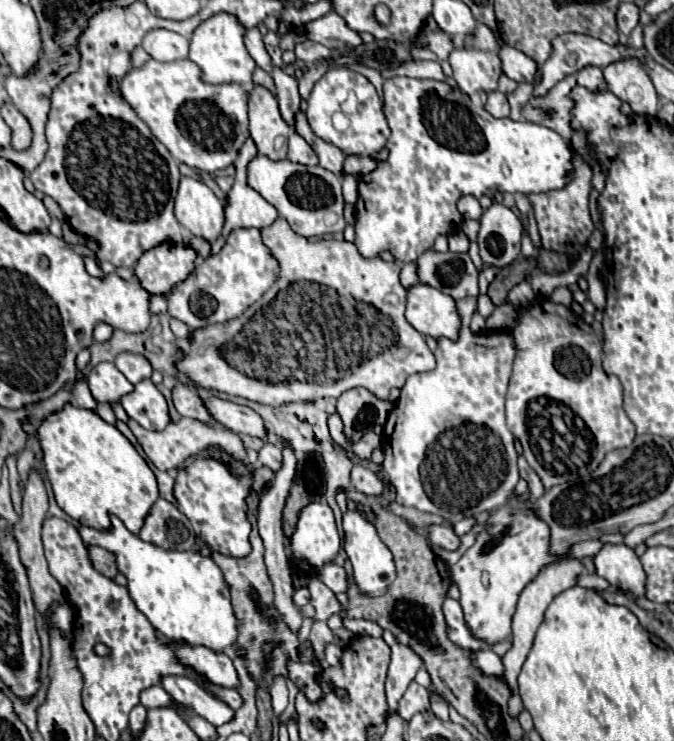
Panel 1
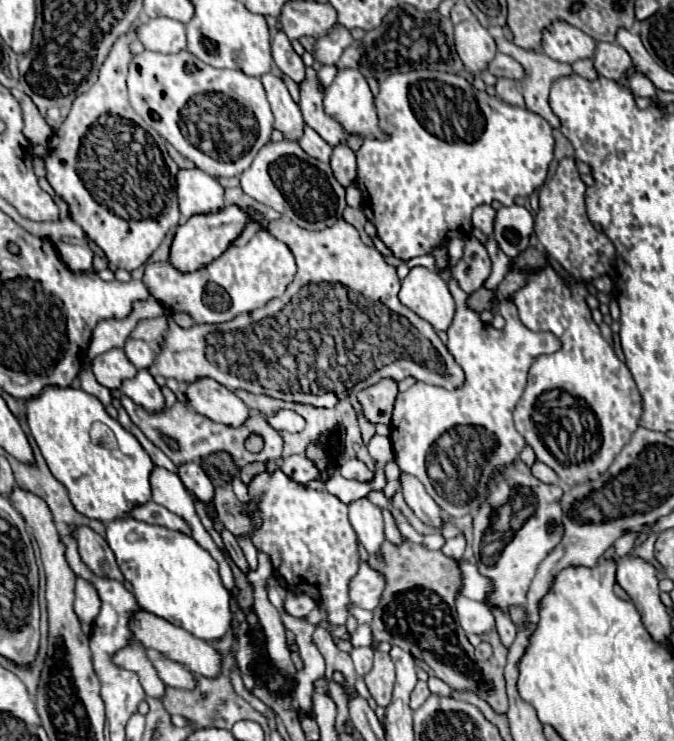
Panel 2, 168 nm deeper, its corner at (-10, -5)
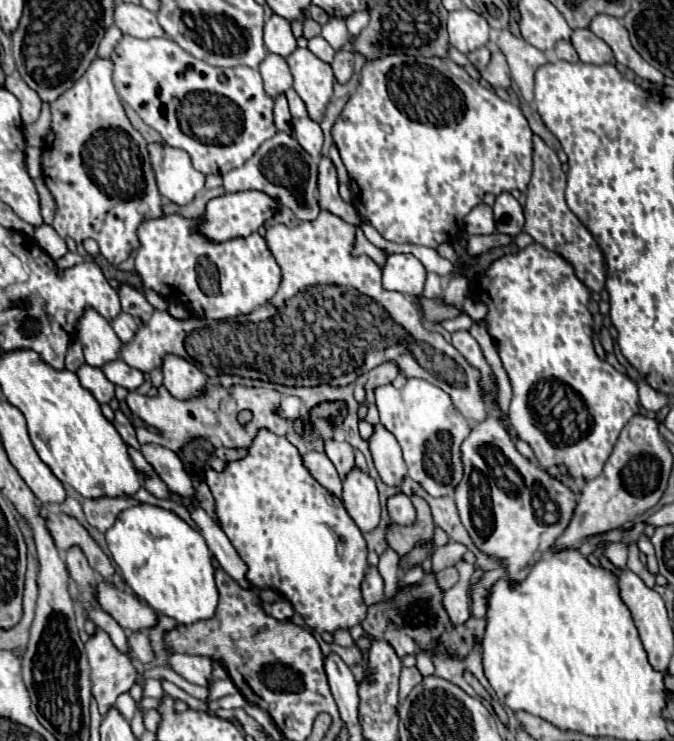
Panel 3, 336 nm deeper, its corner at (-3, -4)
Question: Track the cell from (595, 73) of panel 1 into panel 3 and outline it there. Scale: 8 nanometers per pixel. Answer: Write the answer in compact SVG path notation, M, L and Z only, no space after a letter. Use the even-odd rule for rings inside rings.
M559 42L559 46L555 46L555 56L559 60L565 60L565 62L579 62L579 56L575 54L575 48L569 44L569 42Z

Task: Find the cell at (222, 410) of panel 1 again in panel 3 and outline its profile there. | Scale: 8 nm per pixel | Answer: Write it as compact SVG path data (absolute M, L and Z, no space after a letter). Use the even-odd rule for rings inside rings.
M167 356L163 360L163 376L169 394L177 400L191 400L205 394L207 376L191 362L179 356Z

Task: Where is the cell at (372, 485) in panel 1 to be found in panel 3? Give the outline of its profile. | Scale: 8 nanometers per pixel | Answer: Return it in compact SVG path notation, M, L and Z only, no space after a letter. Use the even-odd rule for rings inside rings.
M327 438L325 440L325 454L333 462L333 466L337 468L341 480L355 468L355 452L345 440Z

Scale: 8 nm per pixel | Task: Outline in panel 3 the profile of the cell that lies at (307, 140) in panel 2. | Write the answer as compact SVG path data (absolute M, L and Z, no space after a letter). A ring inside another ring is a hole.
M301 118L293 122L293 136L301 144L305 152L309 152L313 158L321 156L323 146L323 132L317 122L311 122L309 118Z

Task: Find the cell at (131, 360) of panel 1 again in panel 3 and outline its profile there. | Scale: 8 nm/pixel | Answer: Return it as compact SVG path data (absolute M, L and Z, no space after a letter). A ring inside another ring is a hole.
M121 312L119 318L115 318L115 322L111 326L113 326L115 334L119 336L119 340L123 344L129 344L135 338L135 334L137 334L137 322L129 314L125 314L125 312Z

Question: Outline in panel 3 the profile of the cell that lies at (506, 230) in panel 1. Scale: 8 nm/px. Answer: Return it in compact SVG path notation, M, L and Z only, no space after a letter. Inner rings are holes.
M503 192L497 196L493 204L493 214L495 214L495 226L499 234L507 234L515 238L523 230L523 224L525 224L523 208L509 192Z

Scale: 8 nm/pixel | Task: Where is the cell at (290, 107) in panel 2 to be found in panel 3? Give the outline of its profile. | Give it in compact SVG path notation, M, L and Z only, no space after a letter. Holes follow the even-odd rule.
M267 54L267 58L259 66L259 72L265 84L265 94L271 98L277 98L279 94L287 92L293 84L287 62L277 54Z

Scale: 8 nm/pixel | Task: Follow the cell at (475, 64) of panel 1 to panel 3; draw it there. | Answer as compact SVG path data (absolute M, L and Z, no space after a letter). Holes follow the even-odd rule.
M461 8L455 12L449 12L449 44L457 48L461 54L475 52L481 46L489 44L489 24L485 18L479 18L473 10Z

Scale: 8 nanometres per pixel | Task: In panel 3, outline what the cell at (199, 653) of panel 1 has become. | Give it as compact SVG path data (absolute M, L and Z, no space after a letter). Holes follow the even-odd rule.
M101 582L97 590L99 606L107 614L111 614L121 628L131 632L143 632L157 626L157 612L139 598L135 598L131 590L117 590L109 582Z

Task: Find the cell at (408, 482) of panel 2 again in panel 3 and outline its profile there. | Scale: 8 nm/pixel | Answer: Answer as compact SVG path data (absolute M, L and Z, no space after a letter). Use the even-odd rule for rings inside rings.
M377 424L375 434L369 442L369 448L381 480L391 488L401 488L403 480L407 478L407 464L401 456L401 448L395 436L383 430L381 424Z

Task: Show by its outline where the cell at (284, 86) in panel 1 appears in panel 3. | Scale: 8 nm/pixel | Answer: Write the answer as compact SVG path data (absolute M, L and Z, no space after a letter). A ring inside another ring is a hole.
M275 14L265 22L265 48L281 58L289 58L297 48L291 34L291 24L283 22L283 18Z

